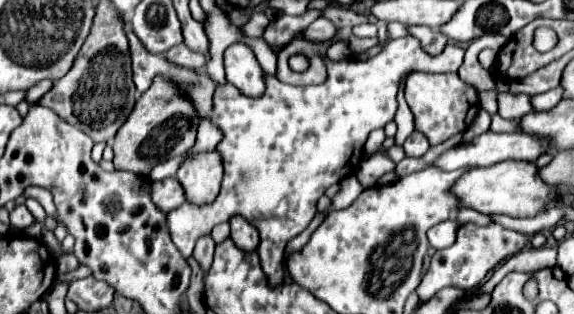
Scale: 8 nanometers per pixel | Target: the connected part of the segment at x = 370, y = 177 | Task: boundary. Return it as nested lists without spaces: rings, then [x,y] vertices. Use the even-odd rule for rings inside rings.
[[[379,147],[367,161],[361,163],[359,171],[357,171],[357,179],[361,181],[361,185],[367,189],[367,187],[375,187],[377,185],[377,179],[395,169],[395,161],[387,155],[387,149],[385,147]]]

